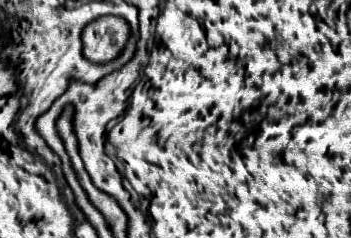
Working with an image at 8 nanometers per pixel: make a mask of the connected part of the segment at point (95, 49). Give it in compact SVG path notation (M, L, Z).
M98 17L84 27L82 53L92 63L114 61L130 39L130 25L124 17Z

